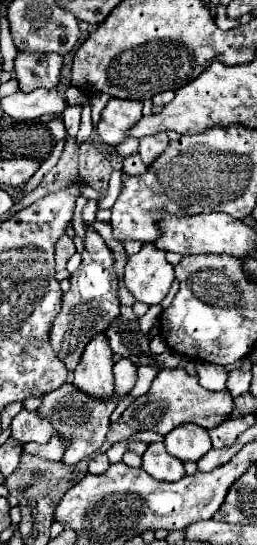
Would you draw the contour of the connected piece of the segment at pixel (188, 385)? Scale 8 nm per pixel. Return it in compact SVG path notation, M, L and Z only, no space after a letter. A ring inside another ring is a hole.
M162 369L146 395L134 399L122 413L122 421L134 431L156 431L168 435L174 427L182 423L196 423L200 427L212 429L220 425L232 411L232 397L228 391L208 391L200 387L198 377L188 375L184 369Z

